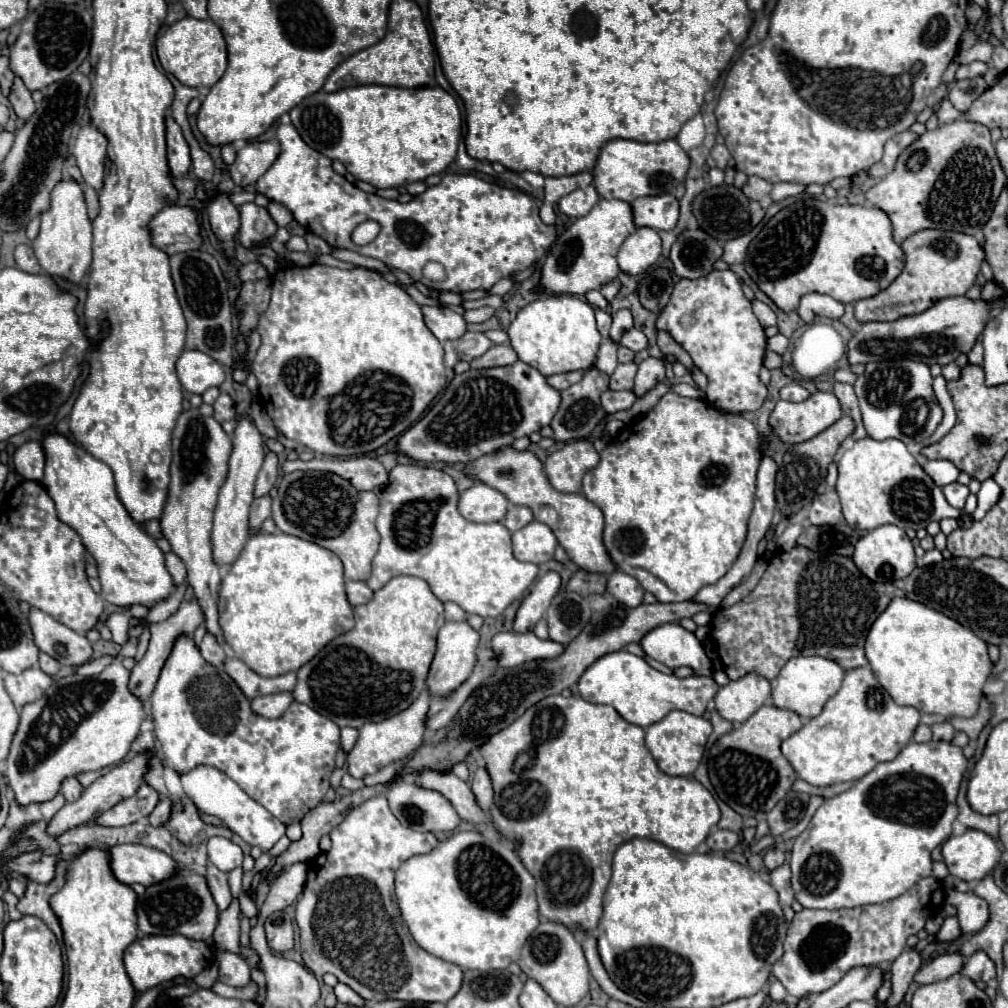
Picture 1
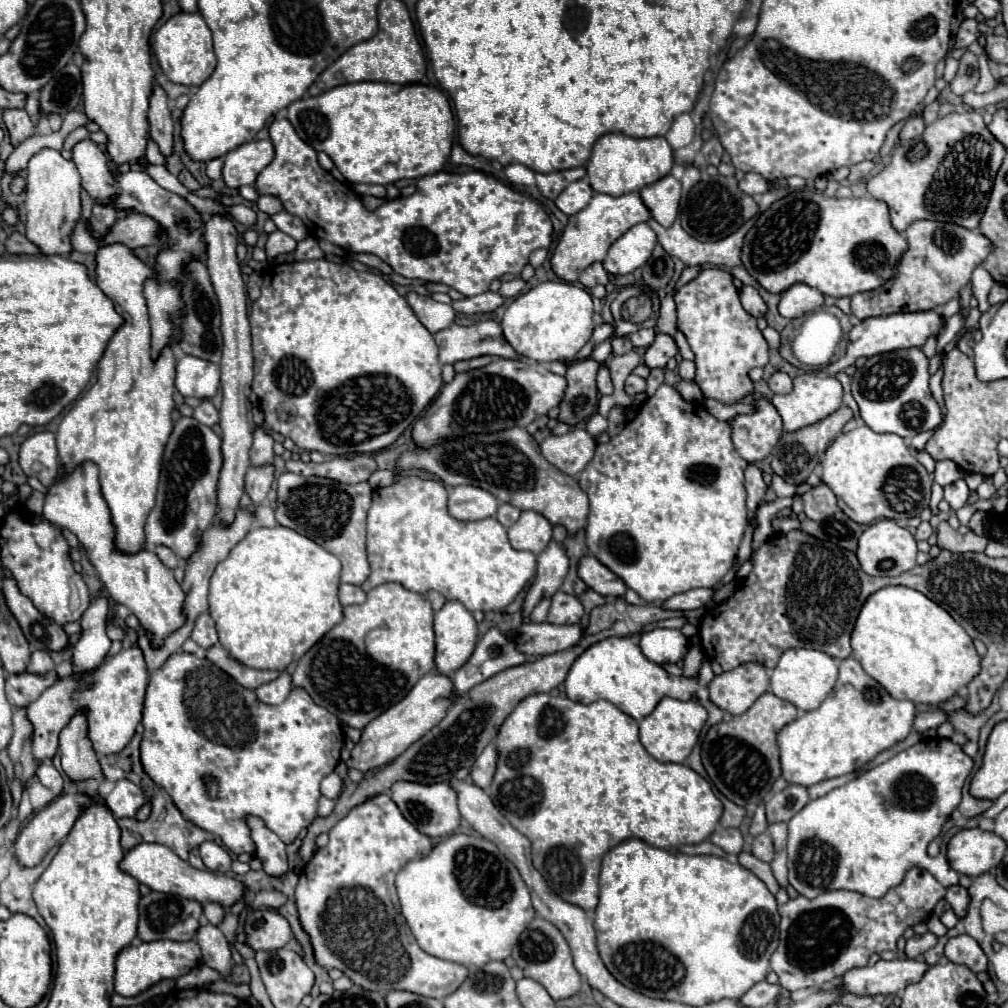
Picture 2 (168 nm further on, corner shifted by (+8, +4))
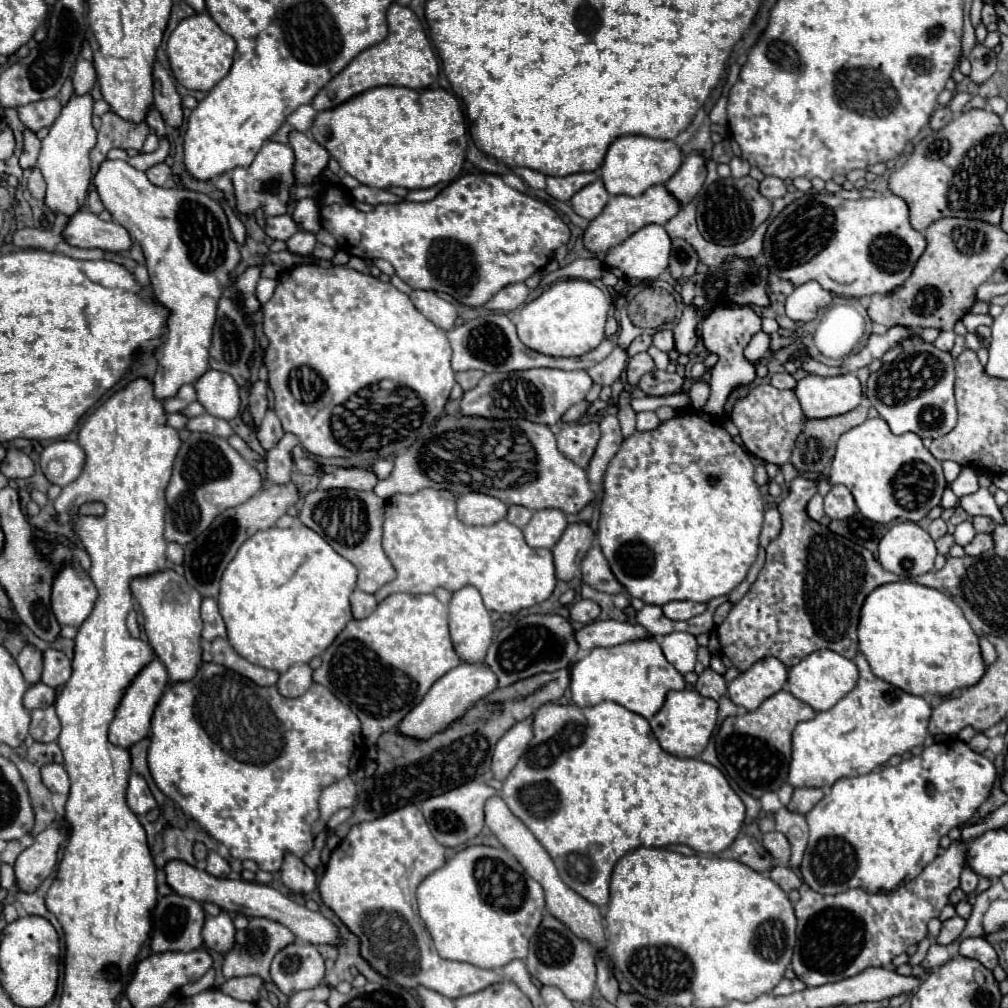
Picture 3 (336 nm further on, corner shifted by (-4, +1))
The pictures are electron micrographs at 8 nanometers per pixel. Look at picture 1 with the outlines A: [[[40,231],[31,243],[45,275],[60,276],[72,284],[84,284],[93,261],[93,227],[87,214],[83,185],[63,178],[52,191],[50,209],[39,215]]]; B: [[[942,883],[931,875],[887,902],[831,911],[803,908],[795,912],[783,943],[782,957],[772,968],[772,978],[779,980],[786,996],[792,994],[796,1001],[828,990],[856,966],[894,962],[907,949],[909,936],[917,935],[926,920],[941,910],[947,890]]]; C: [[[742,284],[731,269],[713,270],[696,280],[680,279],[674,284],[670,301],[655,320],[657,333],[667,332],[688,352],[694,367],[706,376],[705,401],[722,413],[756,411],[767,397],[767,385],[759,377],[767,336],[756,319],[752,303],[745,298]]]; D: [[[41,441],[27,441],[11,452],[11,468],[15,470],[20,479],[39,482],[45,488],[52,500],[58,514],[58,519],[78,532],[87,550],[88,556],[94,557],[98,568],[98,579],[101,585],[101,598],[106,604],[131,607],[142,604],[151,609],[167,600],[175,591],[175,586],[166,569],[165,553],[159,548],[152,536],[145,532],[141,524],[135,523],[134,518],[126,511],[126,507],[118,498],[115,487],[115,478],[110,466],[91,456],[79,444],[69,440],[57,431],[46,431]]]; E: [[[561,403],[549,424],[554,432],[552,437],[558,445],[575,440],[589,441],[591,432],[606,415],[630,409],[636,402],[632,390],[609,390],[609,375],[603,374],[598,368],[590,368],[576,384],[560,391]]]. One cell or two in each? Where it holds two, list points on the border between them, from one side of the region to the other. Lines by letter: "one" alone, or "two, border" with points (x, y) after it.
A: one
B: one
C: one
D: two, border (41, 441), (45, 457), (41, 482)
E: two, border (608, 389), (599, 396), (600, 405), (606, 414)

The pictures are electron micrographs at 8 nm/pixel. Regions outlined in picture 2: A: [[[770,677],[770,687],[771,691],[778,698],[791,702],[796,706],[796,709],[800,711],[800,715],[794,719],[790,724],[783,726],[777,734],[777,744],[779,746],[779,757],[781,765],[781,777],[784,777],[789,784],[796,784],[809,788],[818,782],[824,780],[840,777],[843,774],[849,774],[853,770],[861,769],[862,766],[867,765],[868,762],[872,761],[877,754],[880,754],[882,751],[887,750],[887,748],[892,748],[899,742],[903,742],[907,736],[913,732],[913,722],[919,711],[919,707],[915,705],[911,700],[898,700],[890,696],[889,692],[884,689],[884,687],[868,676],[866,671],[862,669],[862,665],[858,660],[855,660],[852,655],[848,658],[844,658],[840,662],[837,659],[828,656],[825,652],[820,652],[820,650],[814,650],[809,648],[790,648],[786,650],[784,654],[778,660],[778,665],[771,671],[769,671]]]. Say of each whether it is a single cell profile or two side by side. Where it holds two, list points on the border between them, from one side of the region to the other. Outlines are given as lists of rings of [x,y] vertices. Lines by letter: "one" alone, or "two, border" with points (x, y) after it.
A: two, border (839, 662), (837, 678), (833, 688), (817, 707), (800, 713)

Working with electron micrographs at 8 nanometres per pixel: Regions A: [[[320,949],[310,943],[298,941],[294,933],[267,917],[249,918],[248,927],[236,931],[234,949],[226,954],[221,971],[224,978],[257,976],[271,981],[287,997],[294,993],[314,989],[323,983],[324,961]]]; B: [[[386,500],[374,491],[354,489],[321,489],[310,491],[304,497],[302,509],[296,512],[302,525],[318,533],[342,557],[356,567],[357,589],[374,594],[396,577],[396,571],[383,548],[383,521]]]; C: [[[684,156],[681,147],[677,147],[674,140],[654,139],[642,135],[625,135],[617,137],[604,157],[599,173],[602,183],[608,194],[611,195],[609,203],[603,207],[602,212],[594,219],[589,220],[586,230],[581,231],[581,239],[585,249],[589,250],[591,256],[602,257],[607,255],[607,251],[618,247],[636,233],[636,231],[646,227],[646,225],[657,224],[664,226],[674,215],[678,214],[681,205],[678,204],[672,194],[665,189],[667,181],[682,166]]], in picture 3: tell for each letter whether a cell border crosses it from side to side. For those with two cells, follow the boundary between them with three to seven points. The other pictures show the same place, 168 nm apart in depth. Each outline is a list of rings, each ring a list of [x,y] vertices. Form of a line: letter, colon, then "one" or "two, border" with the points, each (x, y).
A: two, border (297, 941), (290, 942), (273, 957), (268, 969), (270, 980)
B: one
C: two, border (664, 185), (653, 184), (637, 196), (627, 194), (611, 196)

